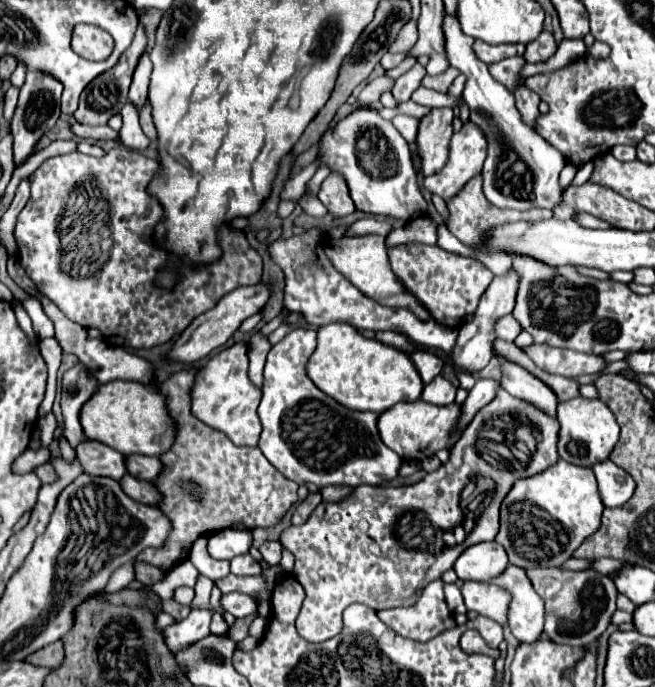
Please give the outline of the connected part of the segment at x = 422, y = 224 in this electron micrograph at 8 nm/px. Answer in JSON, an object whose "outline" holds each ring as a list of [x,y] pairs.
{"outline":[[[420,216],[404,224],[402,228],[392,230],[386,236],[386,246],[400,246],[410,242],[422,242],[422,244],[436,244],[438,242],[438,222],[430,216]]]}

